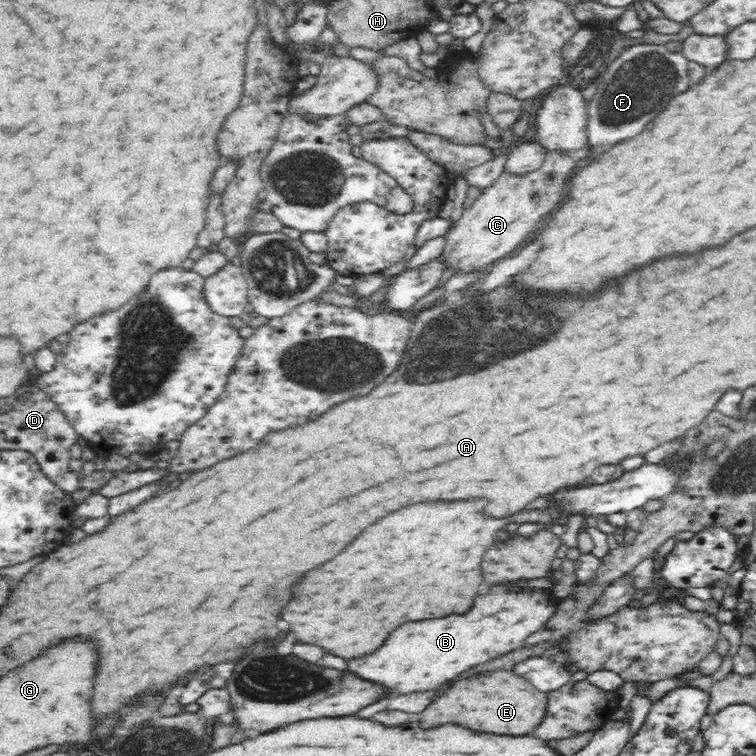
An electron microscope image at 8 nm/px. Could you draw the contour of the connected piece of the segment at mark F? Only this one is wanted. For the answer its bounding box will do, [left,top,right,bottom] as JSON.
[588,44,691,148]

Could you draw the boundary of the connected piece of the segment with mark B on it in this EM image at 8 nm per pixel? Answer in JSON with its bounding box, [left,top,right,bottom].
[346,588,556,700]

